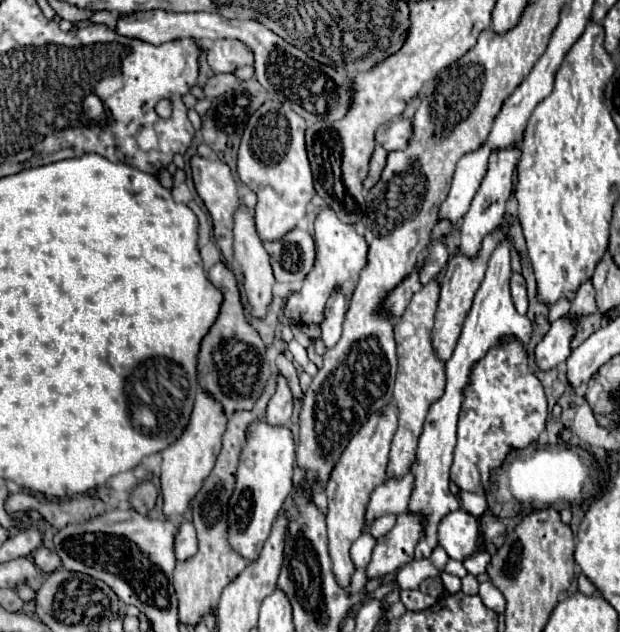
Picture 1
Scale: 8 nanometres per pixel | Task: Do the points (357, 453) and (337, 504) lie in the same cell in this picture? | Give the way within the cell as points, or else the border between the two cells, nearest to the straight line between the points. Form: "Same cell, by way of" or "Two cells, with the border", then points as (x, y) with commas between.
Same cell, by way of (342, 507)

